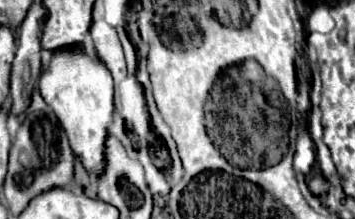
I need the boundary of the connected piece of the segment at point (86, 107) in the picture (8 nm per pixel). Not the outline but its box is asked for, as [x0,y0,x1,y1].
[39,47,113,177]

